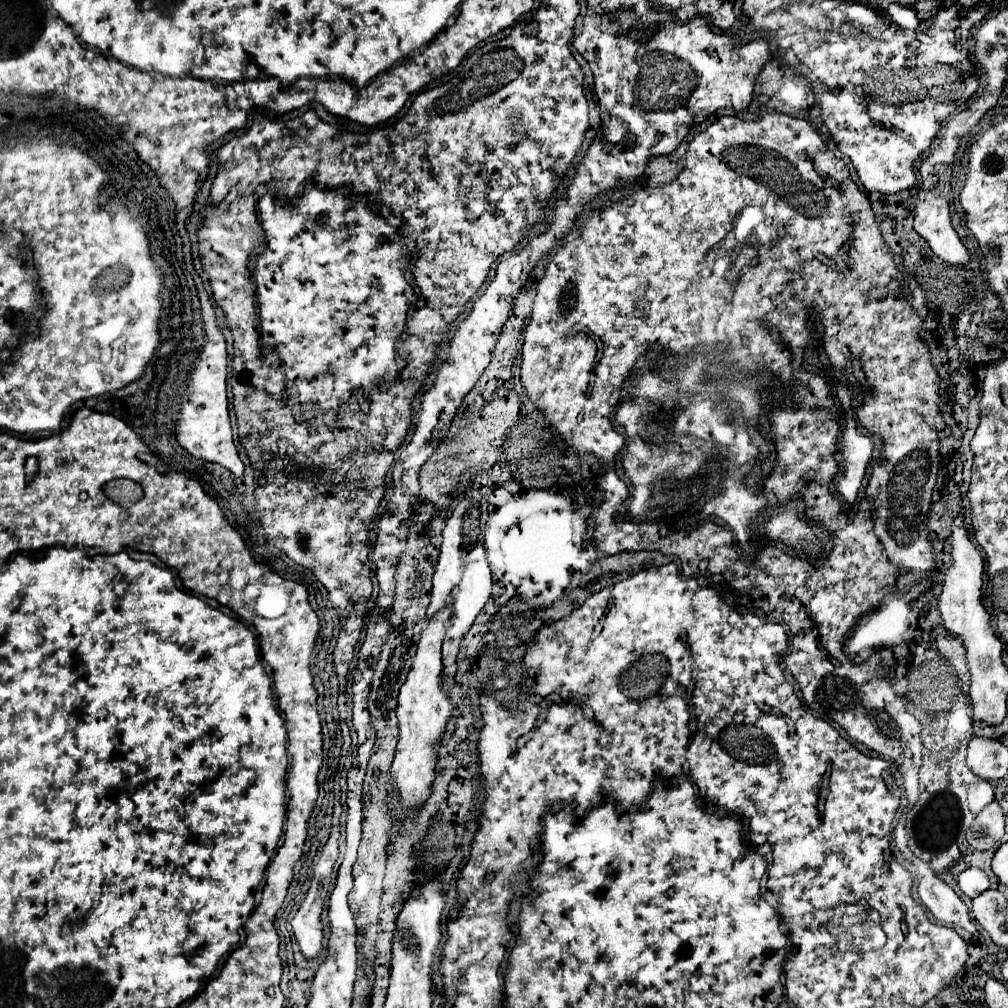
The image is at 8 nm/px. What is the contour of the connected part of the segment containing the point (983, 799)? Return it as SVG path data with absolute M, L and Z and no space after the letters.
M978 780L976 784L970 786L970 790L968 790L968 806L970 806L972 814L978 814L992 800L994 800L994 790L992 790L990 782Z

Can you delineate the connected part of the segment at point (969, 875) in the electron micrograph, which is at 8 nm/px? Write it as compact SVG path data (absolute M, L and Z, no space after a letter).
M968 868L958 876L958 886L968 898L976 898L980 892L990 888L990 878L980 868Z

